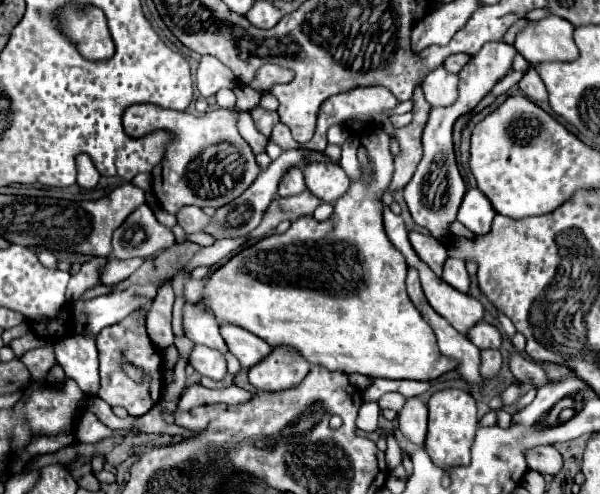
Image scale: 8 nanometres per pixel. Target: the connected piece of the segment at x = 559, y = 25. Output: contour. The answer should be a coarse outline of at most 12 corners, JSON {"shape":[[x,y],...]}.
{"shape":[[528,22],[514,48],[530,64],[576,60],[574,26]]}

